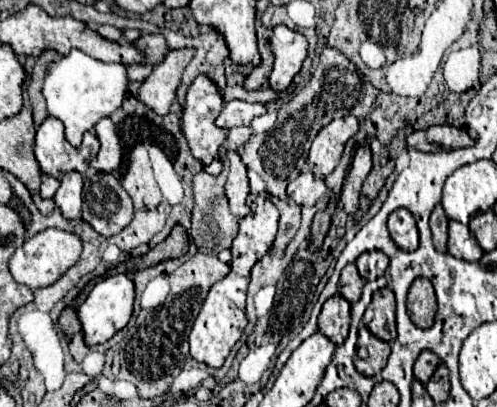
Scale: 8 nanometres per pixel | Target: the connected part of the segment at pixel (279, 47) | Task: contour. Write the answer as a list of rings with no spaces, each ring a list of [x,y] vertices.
[[[278,25],[272,29],[270,47],[274,53],[274,69],[268,81],[270,87],[280,93],[290,85],[294,75],[300,71],[302,61],[308,53],[308,41],[302,33],[296,33],[286,25]]]

